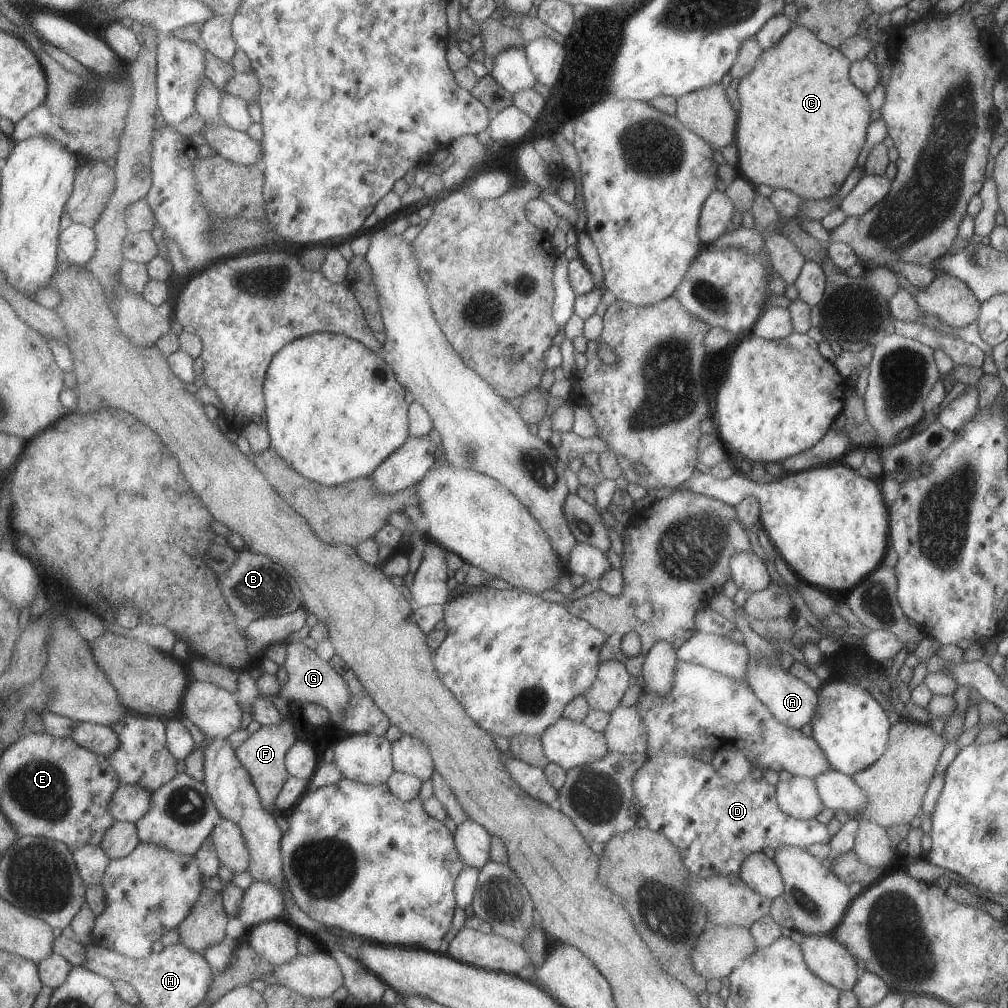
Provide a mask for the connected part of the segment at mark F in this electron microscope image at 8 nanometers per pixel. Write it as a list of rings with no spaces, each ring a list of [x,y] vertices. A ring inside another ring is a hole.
[[[274,696],[272,701],[281,710],[281,724],[275,726],[261,726],[261,728],[249,735],[249,738],[237,748],[237,758],[241,760],[243,766],[250,771],[254,778],[255,786],[258,787],[259,794],[263,800],[263,806],[267,806],[268,810],[278,812],[277,809],[272,809],[271,806],[276,806],[283,787],[286,785],[287,780],[291,777],[287,768],[286,754],[293,748],[297,742],[297,732],[293,728],[293,720],[291,719],[291,712],[289,711],[289,700]]]

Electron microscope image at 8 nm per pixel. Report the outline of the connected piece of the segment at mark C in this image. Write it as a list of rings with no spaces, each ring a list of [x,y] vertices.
[[[793,25],[791,30],[777,44],[773,44],[767,50],[762,50],[759,58],[755,61],[753,70],[743,76],[736,87],[740,108],[737,112],[733,143],[737,148],[738,161],[735,168],[738,175],[747,179],[755,188],[760,184],[765,184],[772,189],[789,190],[789,192],[797,194],[803,201],[809,199],[827,200],[827,198],[831,198],[833,194],[836,194],[847,174],[856,166],[859,150],[865,144],[867,125],[871,121],[871,110],[869,103],[867,103],[867,97],[851,84],[848,75],[849,67],[849,60],[838,49],[822,43],[813,32],[799,25]]]

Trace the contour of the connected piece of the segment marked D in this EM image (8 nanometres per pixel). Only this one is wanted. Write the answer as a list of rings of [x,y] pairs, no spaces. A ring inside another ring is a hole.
[[[655,754],[648,756],[647,762],[635,772],[633,777],[635,804],[639,816],[647,822],[647,828],[662,834],[679,852],[683,866],[692,876],[709,878],[709,876],[727,876],[738,874],[741,862],[751,852],[762,852],[765,848],[779,850],[781,846],[806,848],[813,843],[829,844],[831,835],[827,827],[814,818],[795,819],[779,810],[776,801],[775,787],[768,784],[763,777],[753,780],[750,775],[741,782],[729,782],[721,778],[711,763],[703,763],[687,756],[675,754]]]

